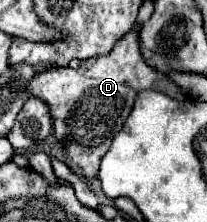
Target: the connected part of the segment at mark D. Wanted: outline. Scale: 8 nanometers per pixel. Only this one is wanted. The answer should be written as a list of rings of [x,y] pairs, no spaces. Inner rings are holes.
[[[138,25],[122,37],[124,39],[118,41],[108,55],[80,61],[78,69],[46,69],[34,75],[28,83],[28,93],[48,105],[56,139],[64,145],[68,159],[80,167],[88,183],[96,179],[100,159],[106,155],[114,135],[124,125],[134,107],[134,99],[142,89],[154,89],[180,101],[188,97],[172,79],[166,79],[166,75],[160,75],[144,63],[138,51]]]

